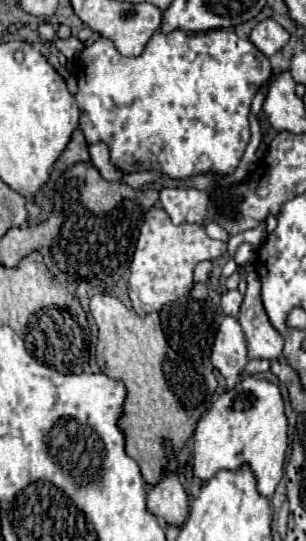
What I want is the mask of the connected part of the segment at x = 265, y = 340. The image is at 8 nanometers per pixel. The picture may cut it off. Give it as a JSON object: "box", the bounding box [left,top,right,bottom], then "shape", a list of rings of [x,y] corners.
{"box":[238,271,284,361],"shape":[[[248,271],[244,277],[246,277],[246,293],[244,293],[238,321],[248,341],[248,357],[274,361],[282,355],[284,341],[266,317],[266,311],[260,299],[260,279],[256,271]]]}

